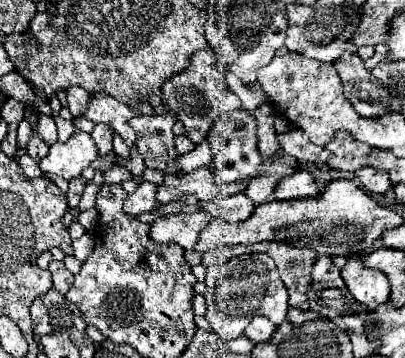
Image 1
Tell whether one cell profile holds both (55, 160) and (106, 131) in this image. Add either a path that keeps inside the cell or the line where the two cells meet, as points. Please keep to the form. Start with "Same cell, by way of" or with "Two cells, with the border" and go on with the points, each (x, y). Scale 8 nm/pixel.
Two cells, with the border (91, 133), (91, 136), (93, 137), (95, 144), (97, 145), (98, 157)

